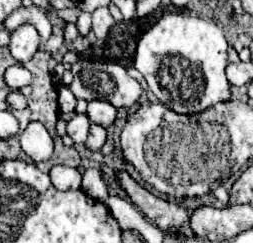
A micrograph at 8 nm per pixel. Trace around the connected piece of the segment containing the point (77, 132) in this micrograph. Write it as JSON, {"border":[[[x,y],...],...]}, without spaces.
{"border":[[[77,114],[69,124],[67,124],[67,134],[73,138],[75,144],[83,144],[89,136],[89,118],[85,114]]]}

